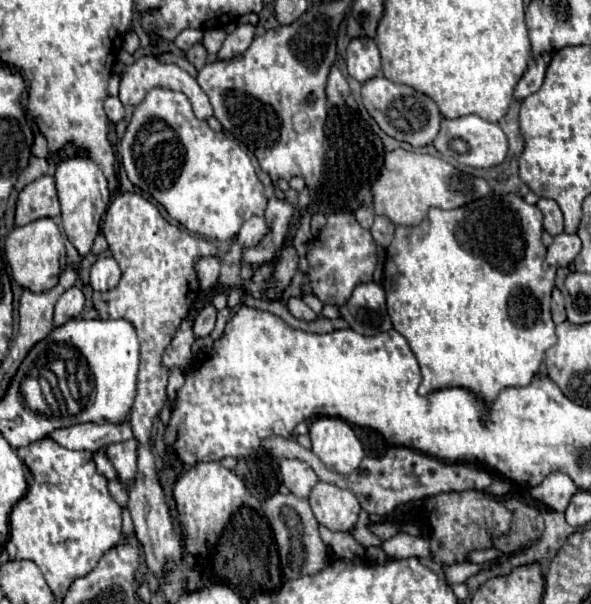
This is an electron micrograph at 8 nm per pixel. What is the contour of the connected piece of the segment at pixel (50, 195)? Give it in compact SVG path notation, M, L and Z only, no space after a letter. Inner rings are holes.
M40 176L26 184L18 194L16 204L16 226L24 226L40 218L60 216L60 202L52 176Z

